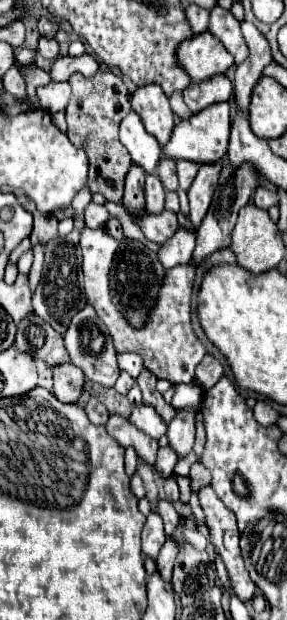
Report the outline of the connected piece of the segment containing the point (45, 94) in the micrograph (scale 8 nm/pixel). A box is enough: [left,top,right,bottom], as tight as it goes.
[36,81,70,113]

